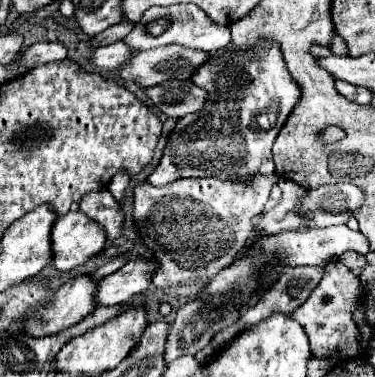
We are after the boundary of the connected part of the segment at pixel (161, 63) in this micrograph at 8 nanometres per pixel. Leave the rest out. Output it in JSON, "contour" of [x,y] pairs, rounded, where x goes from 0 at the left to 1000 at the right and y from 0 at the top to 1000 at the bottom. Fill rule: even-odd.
{"contour":[[[440,119],[360,141],[344,172],[317,178],[317,199],[339,215],[365,215],[376,231],[413,231],[456,210],[509,210],[515,194],[557,156],[563,141],[552,135]]]}

